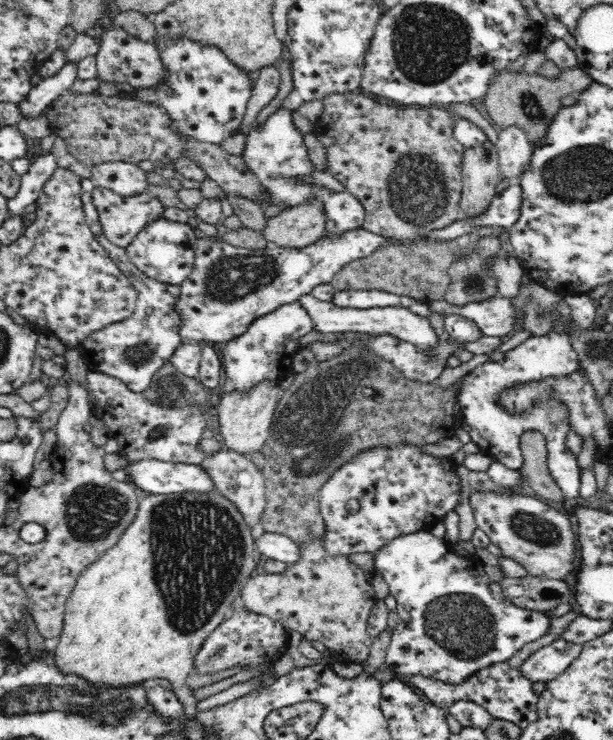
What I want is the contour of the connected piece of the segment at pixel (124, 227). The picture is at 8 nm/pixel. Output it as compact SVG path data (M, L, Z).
M95 186L92 190L92 203L98 211L98 220L104 235L112 244L122 248L126 248L149 222L164 218L162 213L165 206L149 192L138 196L120 196L113 190Z

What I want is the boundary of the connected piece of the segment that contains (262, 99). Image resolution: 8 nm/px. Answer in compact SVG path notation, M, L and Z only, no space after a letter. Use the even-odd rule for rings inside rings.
M269 65L260 68L253 76L253 91L238 132L247 134L250 128L256 125L256 116L260 114L260 110L276 96L279 84L282 82L280 72L277 69L276 65Z

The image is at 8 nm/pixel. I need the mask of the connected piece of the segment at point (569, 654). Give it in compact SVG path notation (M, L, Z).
M556 639L550 645L531 654L519 669L530 682L547 683L558 678L572 664L581 650L582 645Z

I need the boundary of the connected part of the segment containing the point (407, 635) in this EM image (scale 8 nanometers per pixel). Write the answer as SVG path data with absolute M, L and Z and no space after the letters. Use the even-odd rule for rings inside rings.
M419 531L408 535L400 536L399 538L392 539L386 546L380 548L374 554L375 569L378 570L384 580L389 586L389 594L394 596L397 602L395 610L400 617L400 624L392 632L390 644L387 648L385 657L385 664L396 674L404 674L404 676L420 675L433 678L434 680L441 680L448 684L462 684L468 676L472 676L474 672L490 666L490 664L498 664L498 662L507 662L510 660L517 650L520 650L524 644L538 640L543 636L549 634L550 619L544 612L532 611L526 608L516 606L504 593L499 583L490 580L488 573L482 567L480 560L476 555L468 557L460 557L455 551L455 545L446 542L431 534L430 531Z

